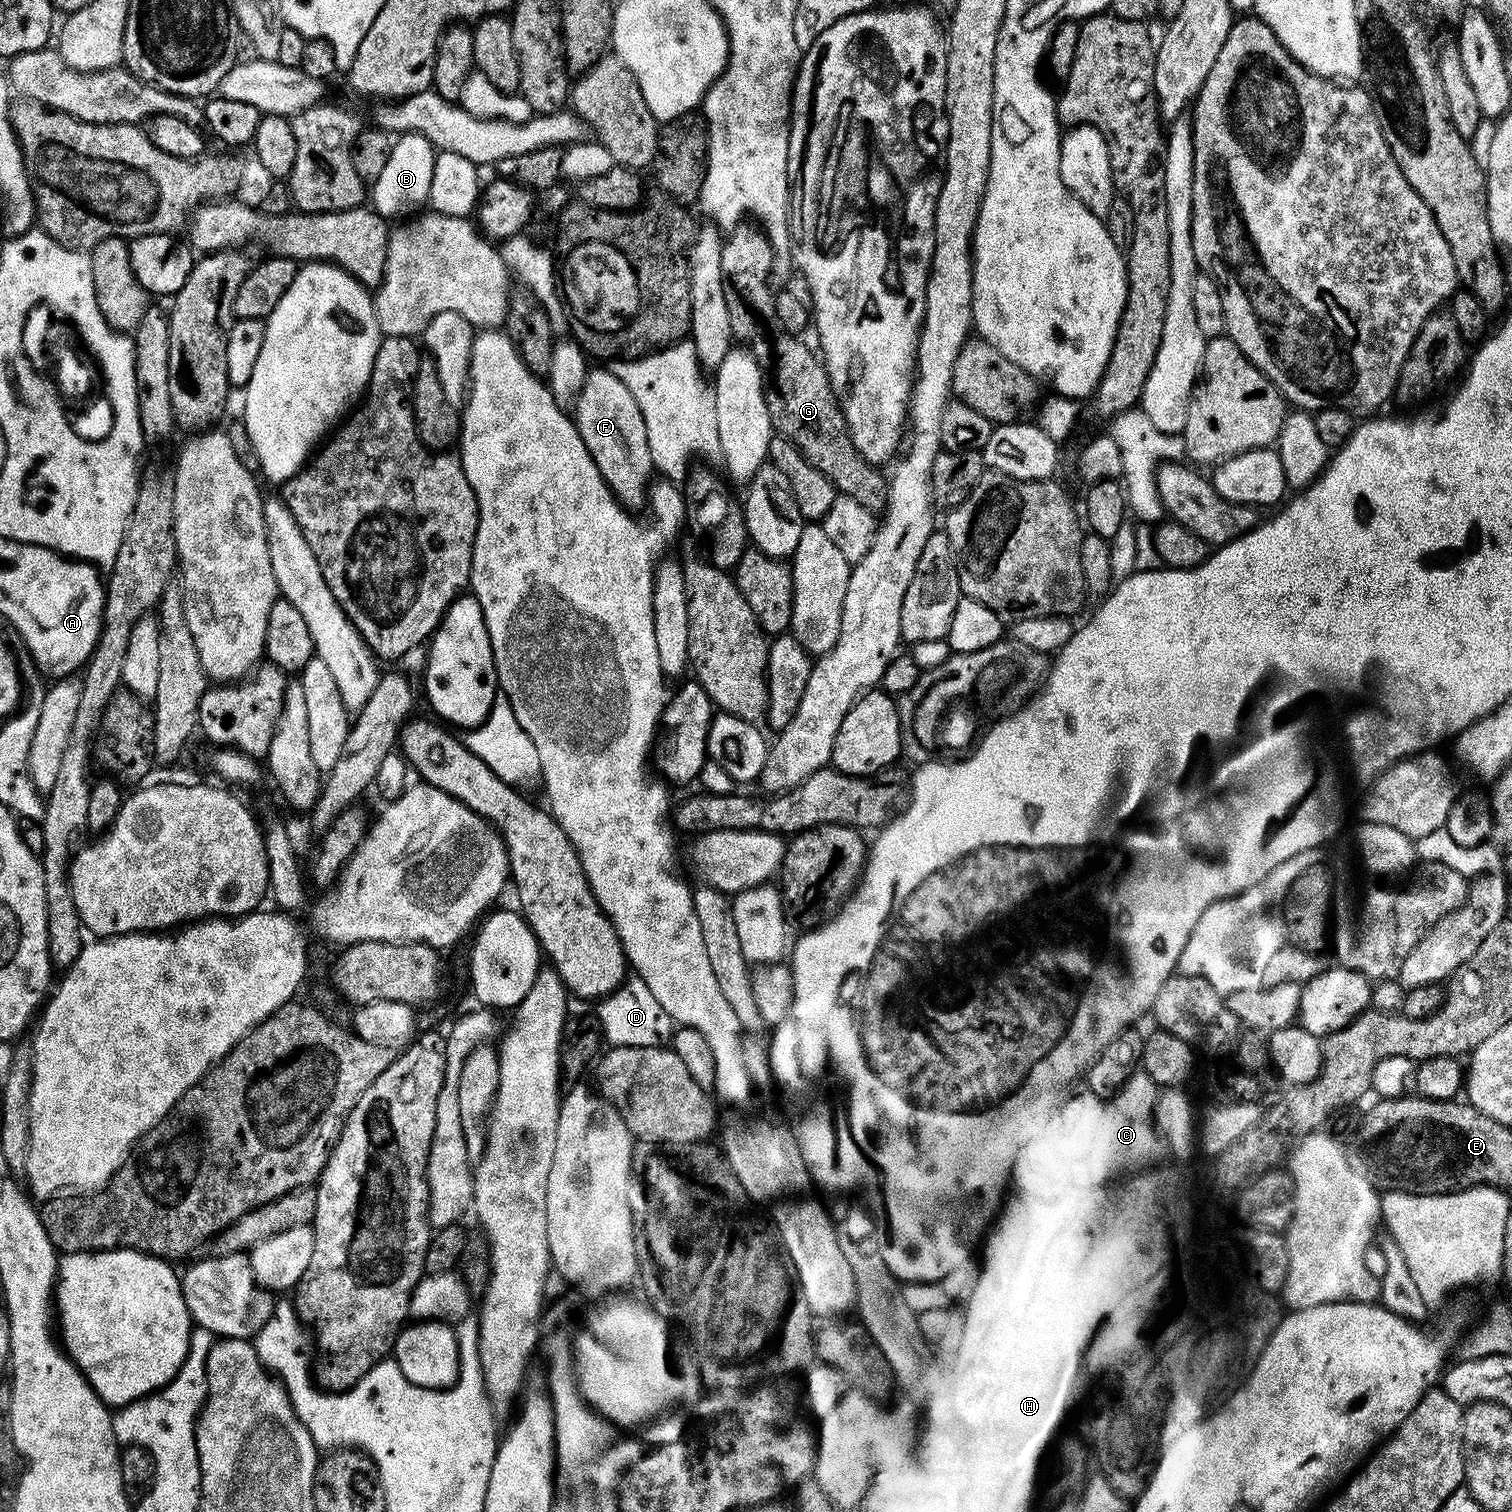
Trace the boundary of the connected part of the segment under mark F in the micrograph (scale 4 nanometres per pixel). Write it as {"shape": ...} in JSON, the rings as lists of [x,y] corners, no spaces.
{"shape":[[[596,367],[589,371],[583,391],[575,397],[574,423],[590,458],[594,458],[594,466],[598,466],[616,499],[629,510],[643,509],[650,492],[648,475],[654,472],[646,422],[642,410],[638,410],[638,402],[634,402],[634,394],[626,390],[626,382],[618,379],[607,367]]]}

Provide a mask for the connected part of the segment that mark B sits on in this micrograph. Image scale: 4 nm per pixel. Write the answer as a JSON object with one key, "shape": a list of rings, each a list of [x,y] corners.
{"shape":[[[405,132],[397,135],[386,167],[370,184],[370,204],[375,212],[385,218],[408,218],[419,213],[423,209],[420,207],[428,204],[430,178],[434,178],[434,162],[437,155],[437,149],[433,148],[431,142],[422,134]]]}

